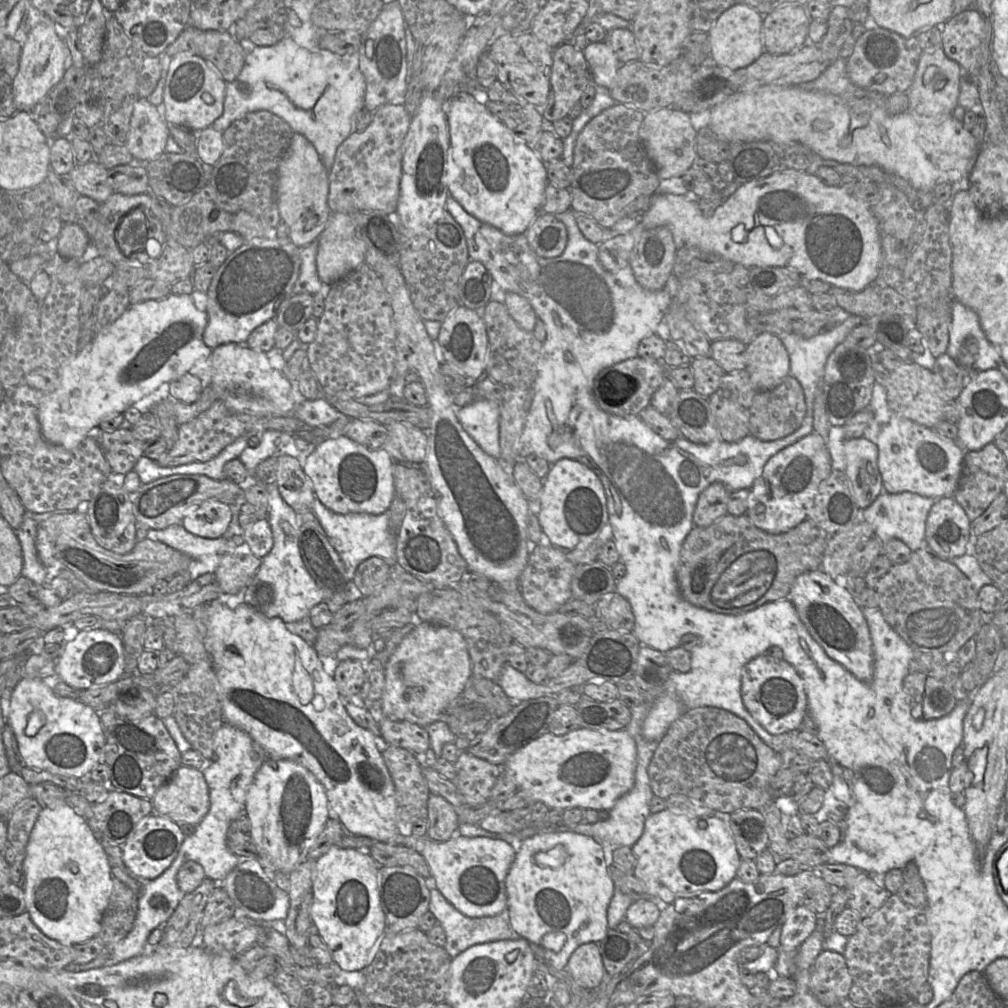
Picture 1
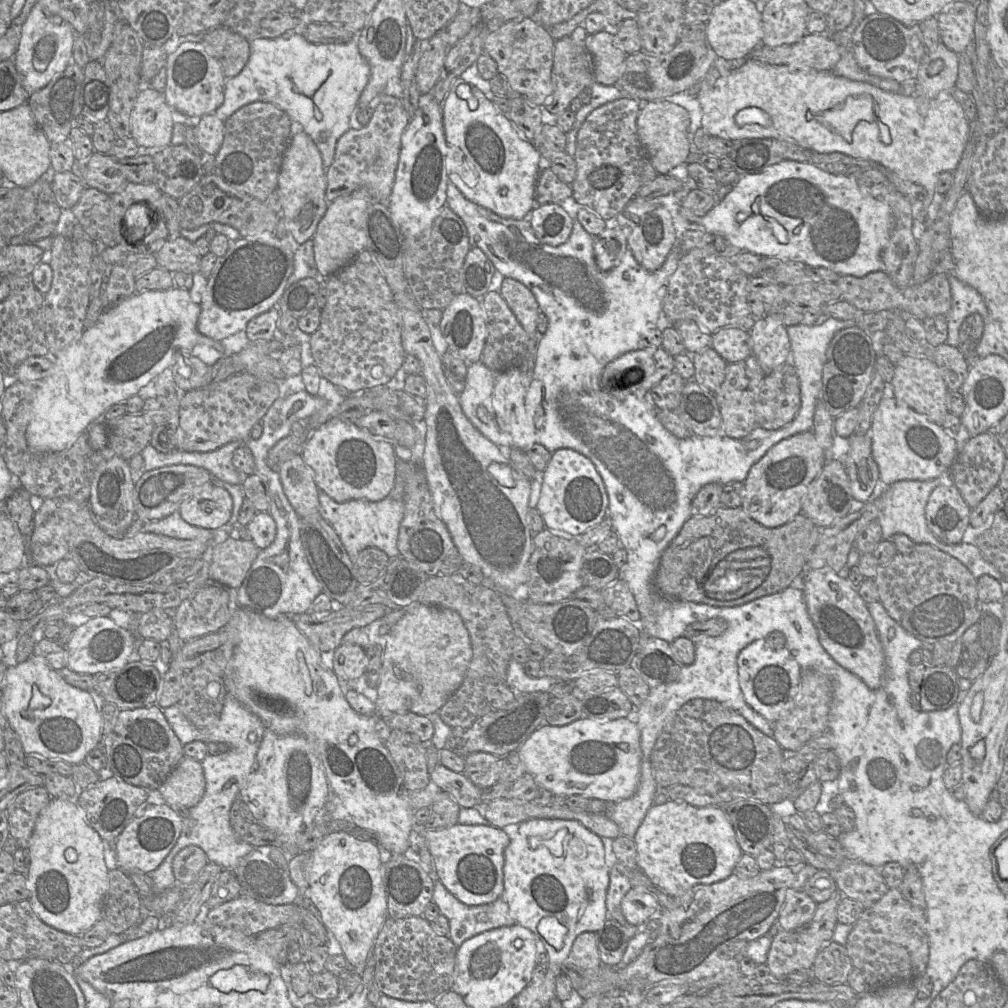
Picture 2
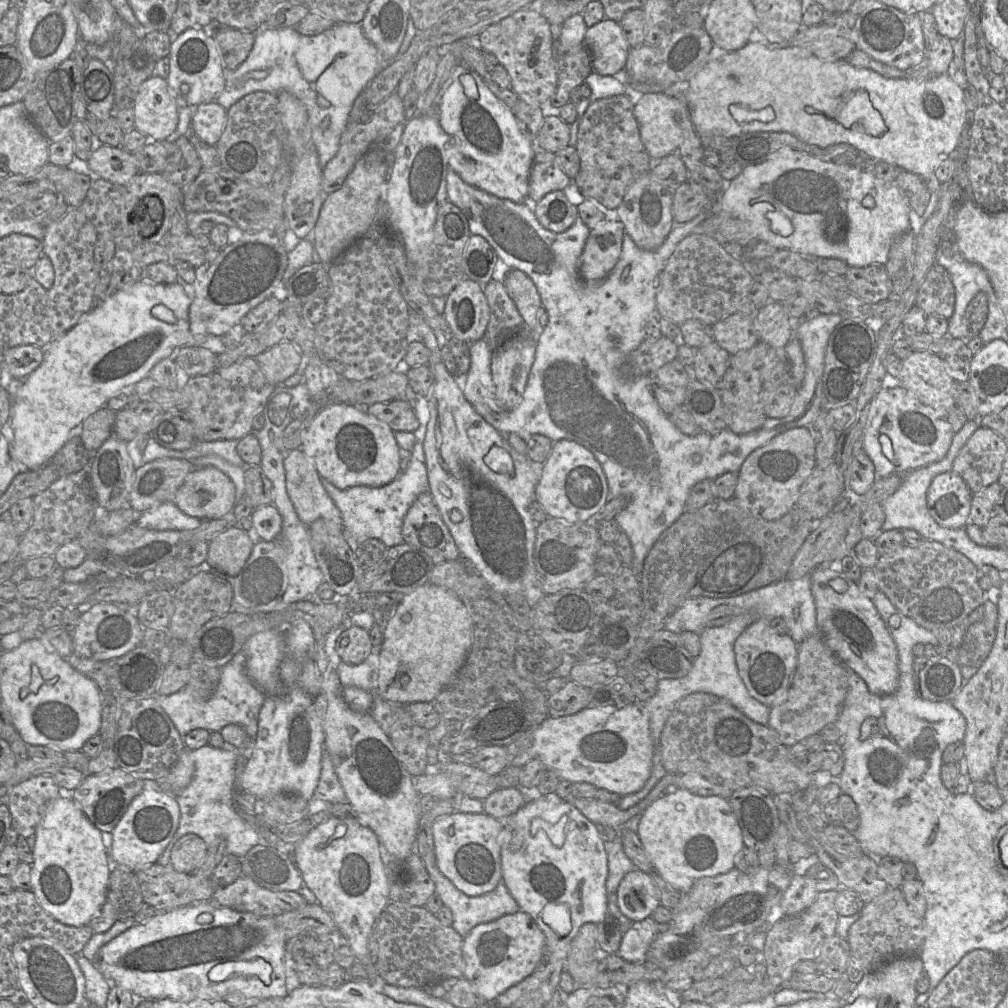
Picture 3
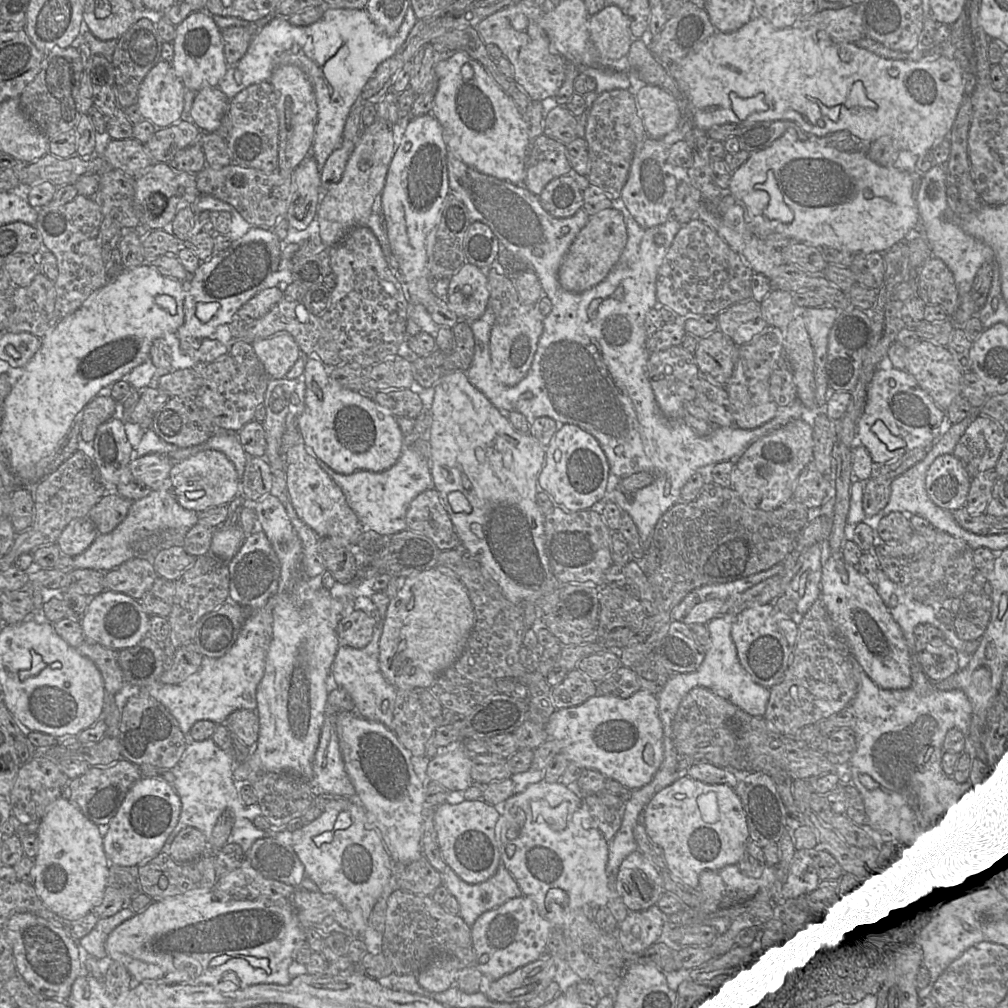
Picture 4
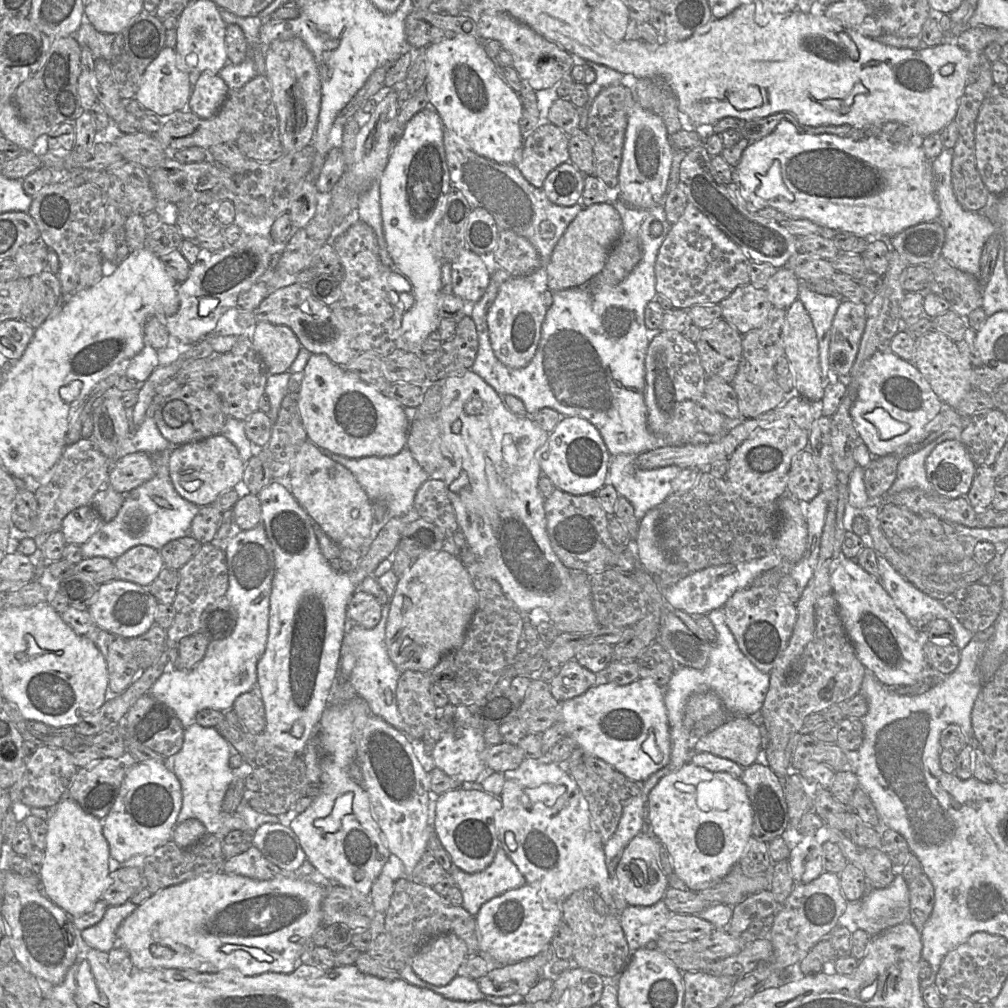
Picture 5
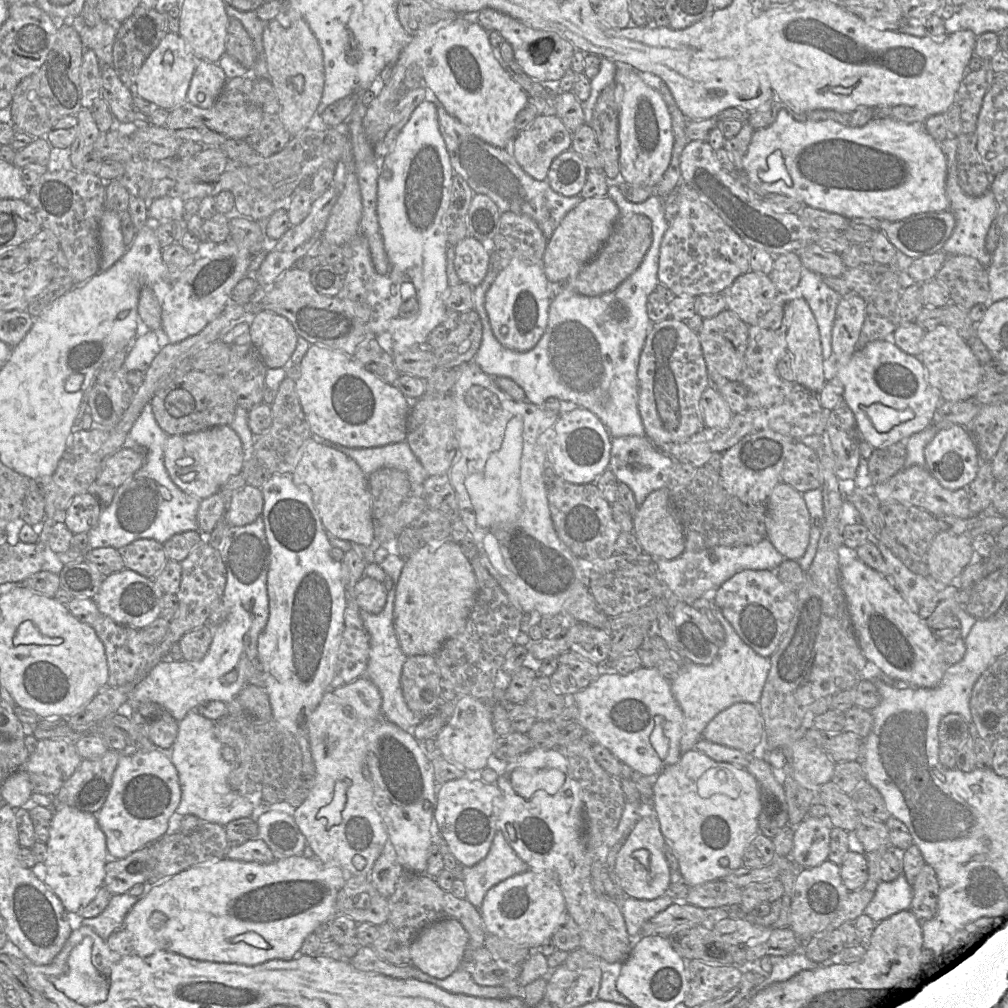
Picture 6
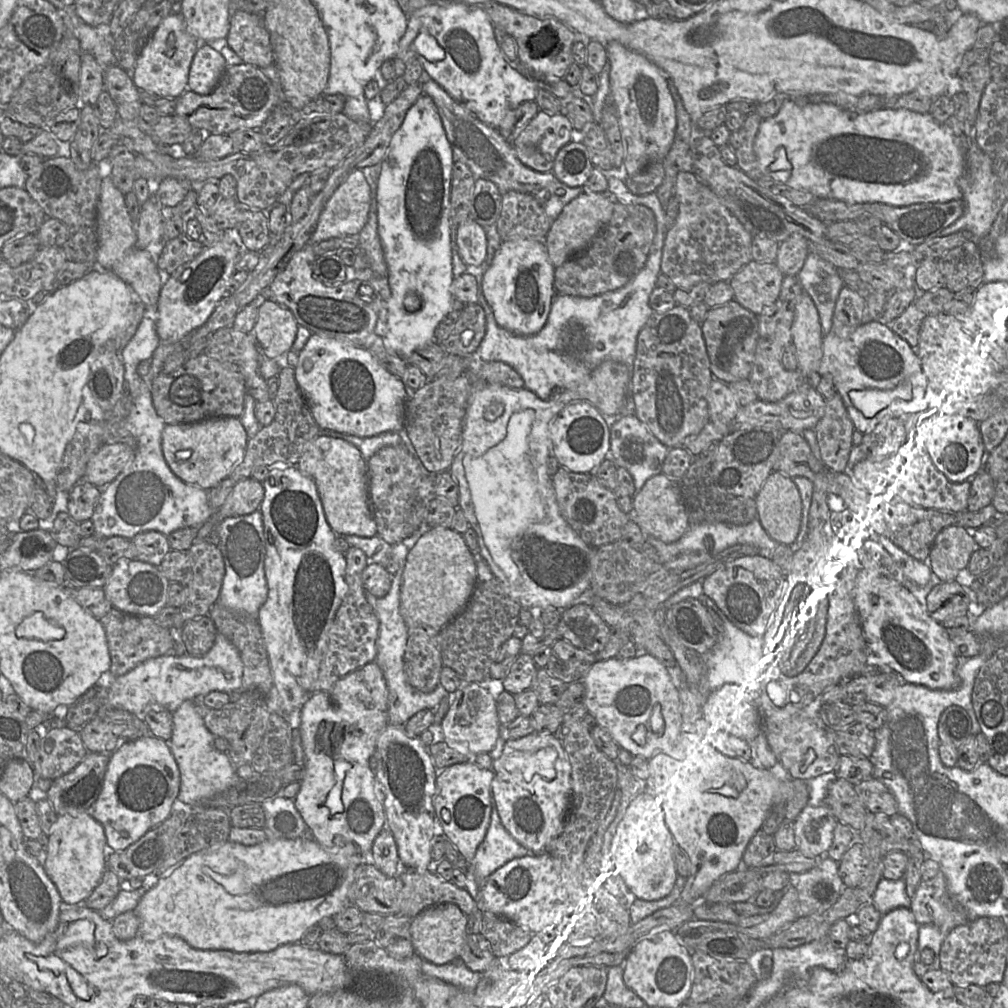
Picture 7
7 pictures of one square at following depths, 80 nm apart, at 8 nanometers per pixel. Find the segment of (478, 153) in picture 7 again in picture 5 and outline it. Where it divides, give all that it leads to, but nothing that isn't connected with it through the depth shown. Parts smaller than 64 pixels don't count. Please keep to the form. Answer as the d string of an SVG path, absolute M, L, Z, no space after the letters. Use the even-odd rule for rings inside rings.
M445 129L443 143L448 164L451 186L458 189L466 198L471 209L483 208L494 219L499 231L510 230L526 238L537 250L545 267L551 254L569 224L583 209L580 203L573 206L559 206L552 203L542 188L531 185L514 164L502 164L483 157L472 150L470 145L454 131Z

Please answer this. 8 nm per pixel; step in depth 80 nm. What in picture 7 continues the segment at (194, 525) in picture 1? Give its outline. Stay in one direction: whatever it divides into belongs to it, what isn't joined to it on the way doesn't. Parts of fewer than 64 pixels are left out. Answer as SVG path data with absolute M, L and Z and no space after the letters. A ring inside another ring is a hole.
M239 417L209 418L191 424L166 424L162 452L172 472L182 481L210 490L227 478L243 459L248 436Z

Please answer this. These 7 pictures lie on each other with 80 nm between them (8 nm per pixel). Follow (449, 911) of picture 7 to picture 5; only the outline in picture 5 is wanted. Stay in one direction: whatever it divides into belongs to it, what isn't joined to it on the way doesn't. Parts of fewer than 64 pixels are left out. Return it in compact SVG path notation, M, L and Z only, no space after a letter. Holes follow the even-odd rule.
M453 933L438 935L429 940L412 958L411 966L423 981L445 986L457 975L467 958L465 942Z

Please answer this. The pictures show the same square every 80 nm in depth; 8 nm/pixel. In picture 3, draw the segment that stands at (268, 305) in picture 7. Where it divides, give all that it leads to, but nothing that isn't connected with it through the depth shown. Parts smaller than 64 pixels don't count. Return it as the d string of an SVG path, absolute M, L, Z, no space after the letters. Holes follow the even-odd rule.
M292 343L277 344L255 357L267 381L277 385L295 374L300 365L301 350Z

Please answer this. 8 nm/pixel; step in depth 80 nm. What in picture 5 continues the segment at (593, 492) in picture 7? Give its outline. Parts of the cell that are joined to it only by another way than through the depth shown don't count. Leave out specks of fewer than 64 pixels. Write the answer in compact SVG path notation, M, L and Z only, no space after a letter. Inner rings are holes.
M555 488L545 500L545 512L552 549L564 566L588 575L610 567L614 542L609 531L609 515L596 494L573 495Z

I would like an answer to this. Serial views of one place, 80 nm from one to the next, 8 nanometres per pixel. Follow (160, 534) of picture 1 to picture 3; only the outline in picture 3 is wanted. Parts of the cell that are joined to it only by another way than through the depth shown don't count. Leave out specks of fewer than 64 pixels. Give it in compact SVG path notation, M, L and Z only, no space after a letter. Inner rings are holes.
M164 501L141 512L136 526L152 530L193 530L201 520L184 514L173 501Z

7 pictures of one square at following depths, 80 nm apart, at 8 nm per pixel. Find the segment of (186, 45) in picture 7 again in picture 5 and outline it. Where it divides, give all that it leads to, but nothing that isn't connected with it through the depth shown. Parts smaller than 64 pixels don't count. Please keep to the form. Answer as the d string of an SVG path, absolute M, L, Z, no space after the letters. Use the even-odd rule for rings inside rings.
M164 46L146 68L136 99L158 117L185 109L192 93L189 74L177 67L175 48Z

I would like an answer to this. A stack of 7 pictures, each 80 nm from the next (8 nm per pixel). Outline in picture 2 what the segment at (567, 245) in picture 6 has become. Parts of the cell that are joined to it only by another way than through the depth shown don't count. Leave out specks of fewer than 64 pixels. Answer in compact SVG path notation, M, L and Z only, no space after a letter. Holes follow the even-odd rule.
M616 217L605 221L605 229L593 240L594 257L601 271L619 265L628 249L628 227L619 227Z

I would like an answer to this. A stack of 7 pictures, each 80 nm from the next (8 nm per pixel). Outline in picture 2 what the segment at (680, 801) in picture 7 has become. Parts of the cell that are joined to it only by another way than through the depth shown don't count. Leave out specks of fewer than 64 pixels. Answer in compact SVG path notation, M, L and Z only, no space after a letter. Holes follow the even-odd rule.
M675 800L653 804L633 839L637 869L672 897L684 894L697 884L726 879L743 854L725 809L719 806L696 807Z

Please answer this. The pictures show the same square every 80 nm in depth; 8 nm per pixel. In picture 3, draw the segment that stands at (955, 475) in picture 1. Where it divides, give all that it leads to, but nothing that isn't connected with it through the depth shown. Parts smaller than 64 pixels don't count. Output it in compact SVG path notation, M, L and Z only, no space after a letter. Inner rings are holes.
M899 384L881 387L877 392L870 406L861 447L873 462L876 477L886 477L907 474L940 461L947 454L953 435L946 419L937 417Z

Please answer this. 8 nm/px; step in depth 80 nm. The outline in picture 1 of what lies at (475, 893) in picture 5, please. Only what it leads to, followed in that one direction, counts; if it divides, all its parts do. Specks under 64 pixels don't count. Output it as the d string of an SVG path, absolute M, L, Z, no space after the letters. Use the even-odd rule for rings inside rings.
M436 887L430 890L429 911L445 931L444 947L452 959L473 945L512 939L516 936L510 924L508 909L495 916L470 918L458 911Z

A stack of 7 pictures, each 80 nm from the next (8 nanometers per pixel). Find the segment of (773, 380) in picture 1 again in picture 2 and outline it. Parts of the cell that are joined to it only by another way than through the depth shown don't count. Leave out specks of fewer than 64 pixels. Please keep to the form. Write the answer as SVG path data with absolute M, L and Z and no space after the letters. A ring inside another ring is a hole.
M769 313L755 320L750 331L751 355L768 374L790 362L787 327L778 314Z

